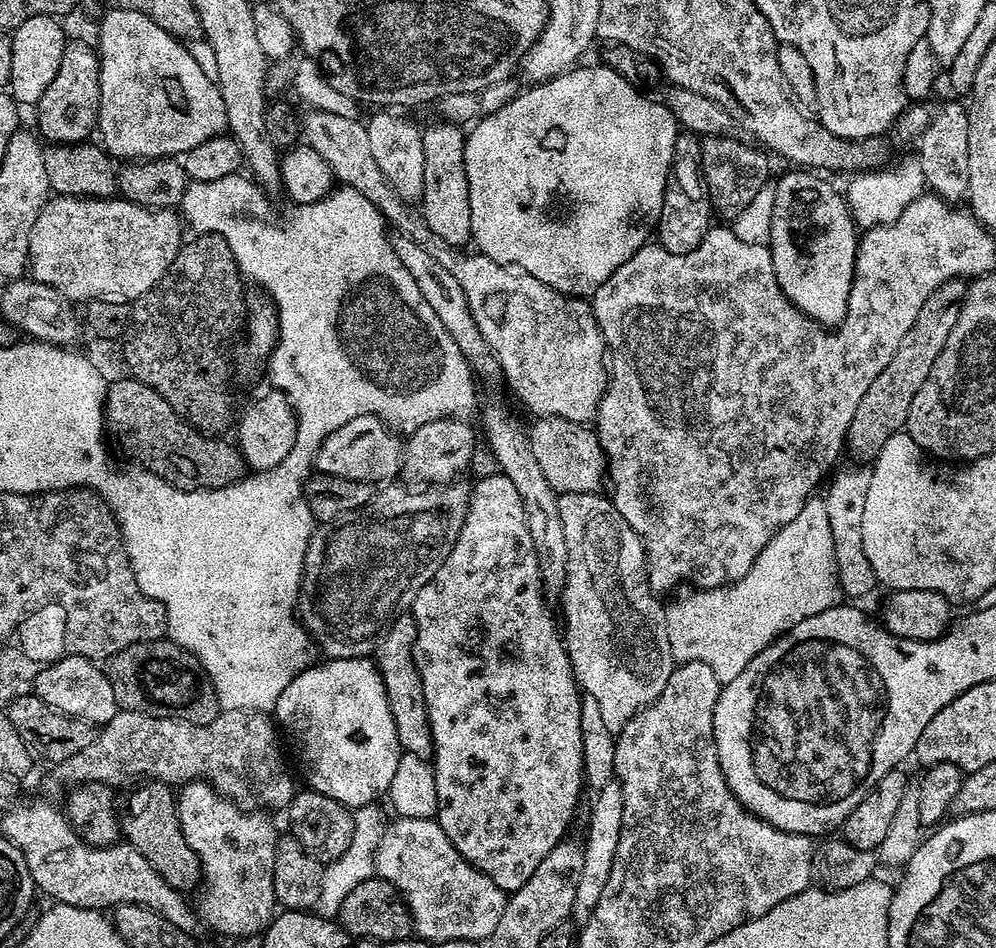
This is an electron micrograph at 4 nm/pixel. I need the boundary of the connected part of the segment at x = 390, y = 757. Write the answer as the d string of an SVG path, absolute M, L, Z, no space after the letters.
M328 658L325 664L313 663L301 670L282 694L279 694L274 709L274 720L281 729L292 735L300 751L300 764L304 767L307 787L334 799L345 809L355 810L363 804L379 801L397 773L402 749L398 742L398 730L394 730L394 714L390 714L390 702L386 698L386 686L376 668L375 659Z

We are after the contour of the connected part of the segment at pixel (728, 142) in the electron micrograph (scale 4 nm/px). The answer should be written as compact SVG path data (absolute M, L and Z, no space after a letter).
M705 136L700 146L700 170L708 187L708 197L712 203L713 213L717 217L734 218L754 202L754 194L768 183L768 160L759 147L734 137Z

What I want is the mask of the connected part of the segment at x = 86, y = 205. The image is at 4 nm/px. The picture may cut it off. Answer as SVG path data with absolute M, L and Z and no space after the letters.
M55 195L44 204L28 239L29 267L33 279L62 293L67 301L87 303L108 299L134 302L156 285L184 244L184 224L173 209L153 209L122 196L90 198Z

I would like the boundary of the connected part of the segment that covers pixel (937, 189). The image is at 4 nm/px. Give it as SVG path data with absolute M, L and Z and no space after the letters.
M954 102L944 103L933 111L927 127L918 139L917 158L921 162L925 185L946 202L957 203L969 191L968 160L969 122L967 113Z

